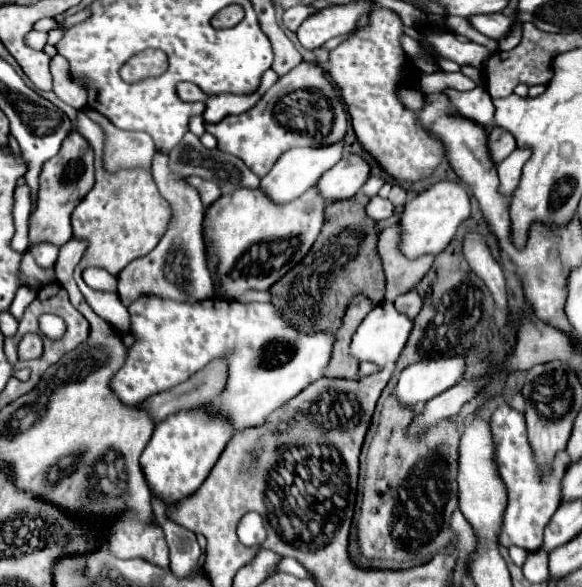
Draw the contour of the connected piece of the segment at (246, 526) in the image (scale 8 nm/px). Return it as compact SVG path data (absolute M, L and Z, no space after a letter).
M249 512L239 520L237 536L245 546L261 546L267 538L267 530L263 518L257 512Z

